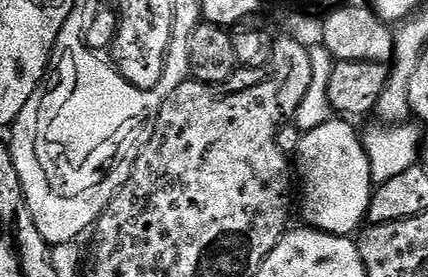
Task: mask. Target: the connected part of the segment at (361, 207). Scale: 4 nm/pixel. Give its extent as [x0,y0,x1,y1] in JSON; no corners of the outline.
[296,119,372,237]

